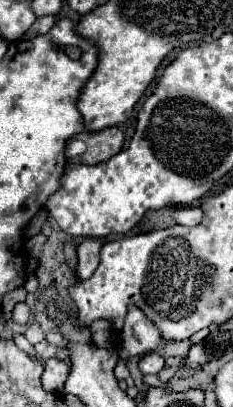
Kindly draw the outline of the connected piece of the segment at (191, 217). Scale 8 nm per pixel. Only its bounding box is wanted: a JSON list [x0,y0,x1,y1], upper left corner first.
[174,207,204,225]

